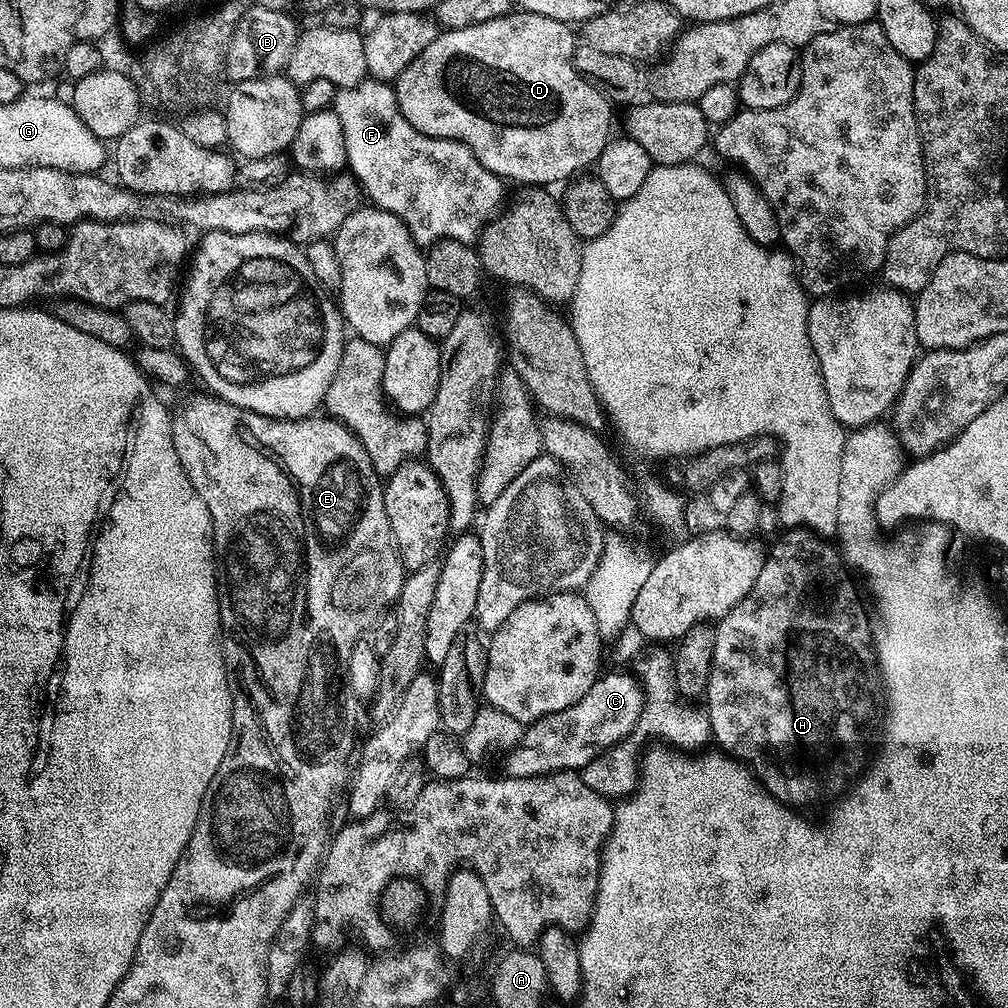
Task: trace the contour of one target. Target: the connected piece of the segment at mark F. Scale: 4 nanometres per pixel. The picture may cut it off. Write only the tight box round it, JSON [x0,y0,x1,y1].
[334,78,505,246]

